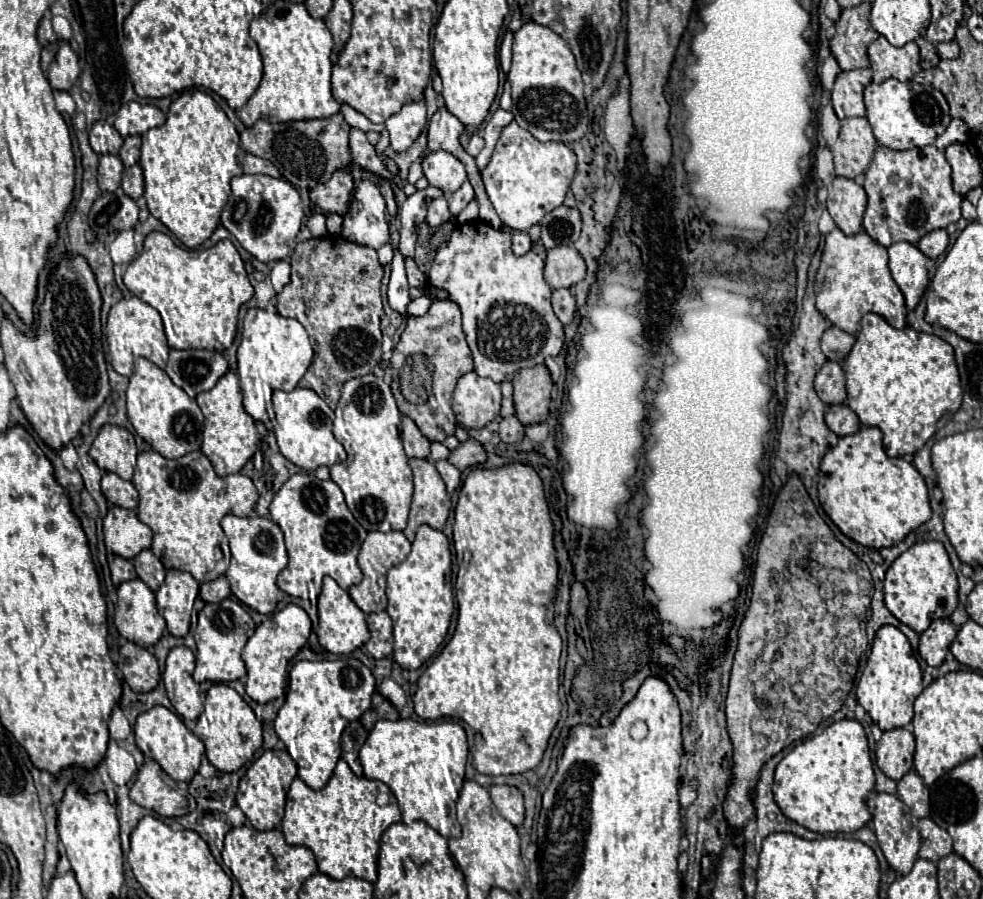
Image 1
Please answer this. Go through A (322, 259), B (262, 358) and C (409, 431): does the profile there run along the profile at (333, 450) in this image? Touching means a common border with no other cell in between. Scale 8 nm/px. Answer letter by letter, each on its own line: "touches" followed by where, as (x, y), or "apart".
A: touches (317, 395)
B: touches (273, 404)
C: apart

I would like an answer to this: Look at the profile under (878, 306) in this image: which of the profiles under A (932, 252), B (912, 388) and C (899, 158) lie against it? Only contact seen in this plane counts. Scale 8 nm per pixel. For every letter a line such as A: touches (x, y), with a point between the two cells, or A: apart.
A: apart
B: touches (881, 317)
C: touches (873, 239)

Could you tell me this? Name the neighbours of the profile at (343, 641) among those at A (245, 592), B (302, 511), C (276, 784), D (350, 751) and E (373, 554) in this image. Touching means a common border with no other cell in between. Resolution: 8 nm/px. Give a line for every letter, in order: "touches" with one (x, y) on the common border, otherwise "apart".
A: apart
B: touches (320, 588)
C: apart
D: apart
E: touches (355, 603)

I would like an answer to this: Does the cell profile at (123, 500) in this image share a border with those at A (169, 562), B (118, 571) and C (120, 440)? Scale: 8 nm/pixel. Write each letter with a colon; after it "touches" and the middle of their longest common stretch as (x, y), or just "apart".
A: touches (137, 493)
B: apart
C: touches (118, 475)

